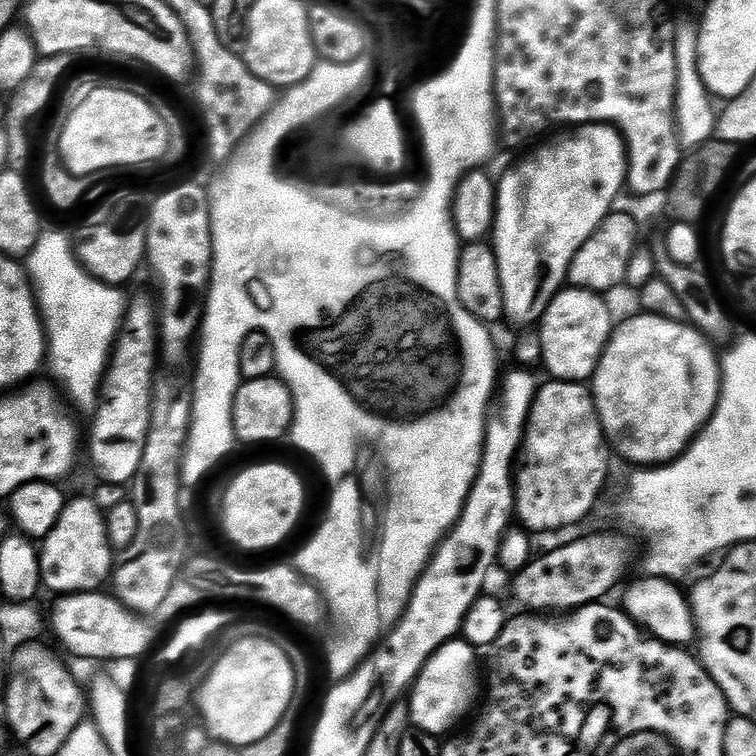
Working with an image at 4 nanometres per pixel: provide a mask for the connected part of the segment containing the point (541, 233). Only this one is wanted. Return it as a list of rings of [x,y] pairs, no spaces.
[[[607,123],[598,124],[582,124],[571,129],[569,136],[560,136],[557,140],[552,140],[549,144],[541,146],[537,152],[529,154],[525,160],[520,160],[501,180],[498,180],[498,195],[495,197],[495,217],[494,217],[494,247],[496,249],[496,257],[498,258],[498,270],[502,278],[502,294],[504,295],[504,314],[510,321],[512,320],[528,320],[524,322],[536,322],[543,317],[544,311],[548,308],[548,303],[556,296],[556,293],[565,287],[568,279],[568,267],[574,258],[574,254],[578,254],[578,250],[594,235],[597,226],[608,217],[613,211],[612,203],[616,200],[616,195],[623,189],[626,184],[628,175],[628,150],[624,143],[623,135],[615,127],[609,126]]]

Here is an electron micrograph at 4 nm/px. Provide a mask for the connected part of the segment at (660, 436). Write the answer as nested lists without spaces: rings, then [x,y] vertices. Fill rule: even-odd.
[[[639,315],[632,316],[629,320],[622,321],[621,324],[619,321],[615,325],[612,337],[608,339],[608,344],[604,347],[604,353],[600,355],[600,361],[590,381],[590,387],[592,397],[596,400],[596,412],[600,416],[600,424],[604,428],[604,435],[609,445],[614,449],[615,455],[617,452],[618,455],[625,456],[630,463],[636,464],[632,466],[659,466],[675,460],[692,443],[697,433],[707,424],[713,412],[716,411],[716,403],[720,401],[722,364],[718,356],[712,353],[711,346],[704,341],[707,340],[705,333],[695,327],[678,320],[667,320],[661,316]]]

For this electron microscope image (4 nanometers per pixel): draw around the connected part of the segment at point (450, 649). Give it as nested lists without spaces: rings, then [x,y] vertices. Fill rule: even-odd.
[[[453,638],[449,640],[447,644],[444,644],[441,648],[439,648],[438,651],[436,651],[436,653],[433,654],[428,661],[426,661],[424,668],[420,672],[420,677],[417,678],[416,683],[413,684],[410,689],[410,697],[412,696],[412,700],[410,699],[410,720],[411,723],[415,725],[417,729],[419,729],[419,731],[429,732],[430,735],[437,738],[443,737],[443,732],[450,731],[451,728],[454,727],[455,724],[458,723],[459,720],[471,710],[472,707],[474,707],[473,709],[477,707],[476,699],[478,699],[479,696],[481,699],[482,696],[482,668],[481,665],[480,668],[478,665],[476,665],[476,656],[478,656],[477,649],[473,648],[471,644],[465,642],[463,639]]]

